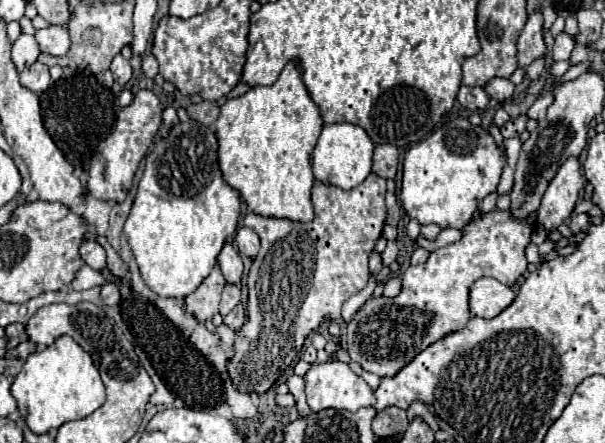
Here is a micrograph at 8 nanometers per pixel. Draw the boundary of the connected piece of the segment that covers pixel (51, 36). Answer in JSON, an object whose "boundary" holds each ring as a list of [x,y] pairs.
{"boundary":[[[22,17],[20,29],[22,29],[22,33],[30,33],[36,37],[42,53],[50,53],[50,55],[58,57],[58,55],[64,55],[70,47],[68,29],[62,25],[48,25],[46,29],[34,29],[32,21],[28,17]]]}

